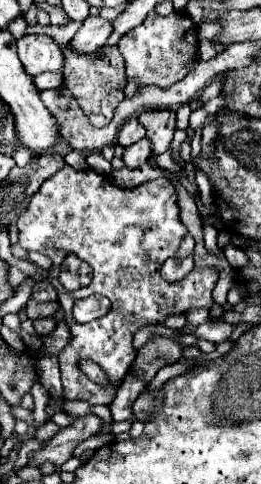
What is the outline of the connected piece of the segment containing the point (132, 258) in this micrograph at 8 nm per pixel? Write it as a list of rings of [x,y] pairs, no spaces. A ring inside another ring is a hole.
[[[64,166],[40,186],[36,196],[32,196],[28,210],[18,218],[16,226],[18,244],[22,248],[36,250],[54,262],[48,270],[48,280],[58,290],[58,302],[62,304],[66,322],[72,330],[72,338],[58,360],[66,400],[86,400],[90,406],[110,404],[116,396],[114,388],[122,382],[136,358],[136,350],[132,348],[136,330],[162,322],[174,314],[186,314],[192,308],[214,306],[212,290],[218,282],[216,268],[194,268],[180,282],[166,282],[160,276],[164,260],[176,254],[182,238],[188,234],[180,220],[178,192],[166,178],[124,190],[94,170],[74,170],[72,166]],[[70,252],[94,270],[92,284],[76,292],[68,292],[58,282],[60,264]],[[92,292],[104,294],[112,302],[112,308],[108,316],[78,324],[72,318],[72,306],[76,300],[86,298]],[[80,360],[96,362],[106,376],[110,376],[110,388],[92,382],[78,368]]]

